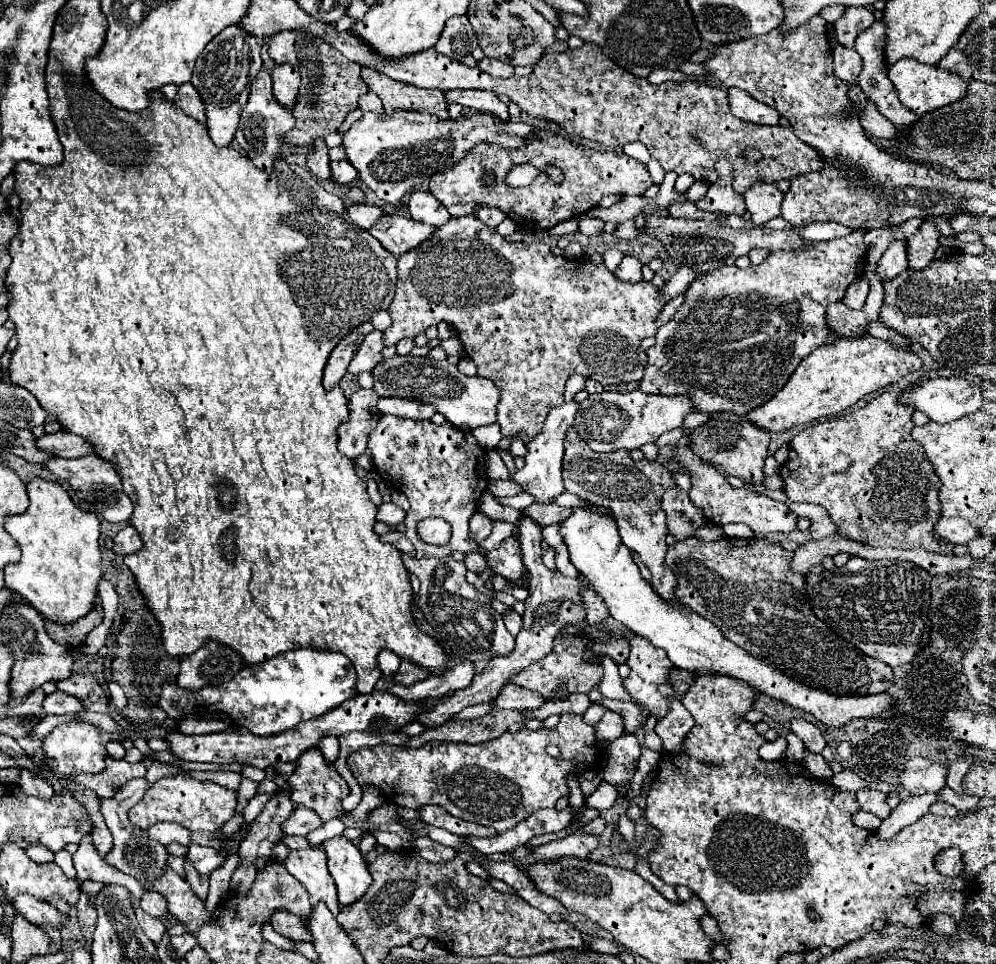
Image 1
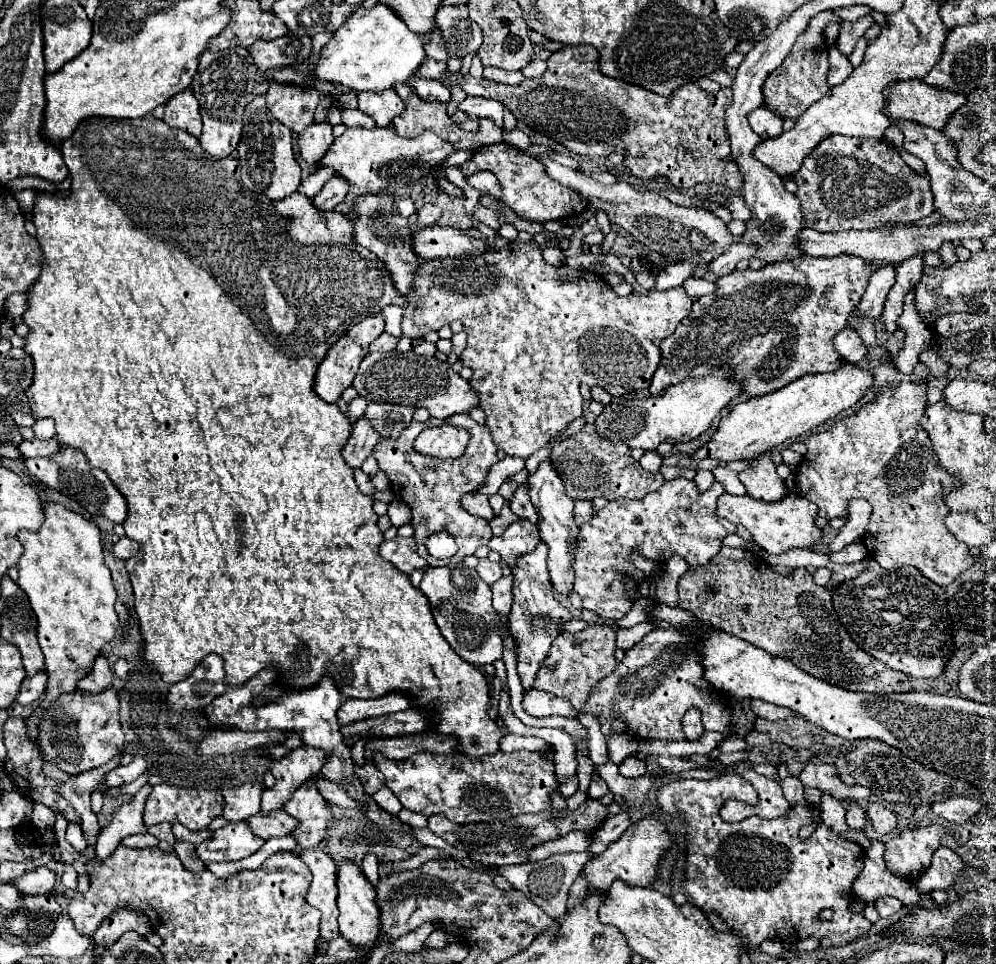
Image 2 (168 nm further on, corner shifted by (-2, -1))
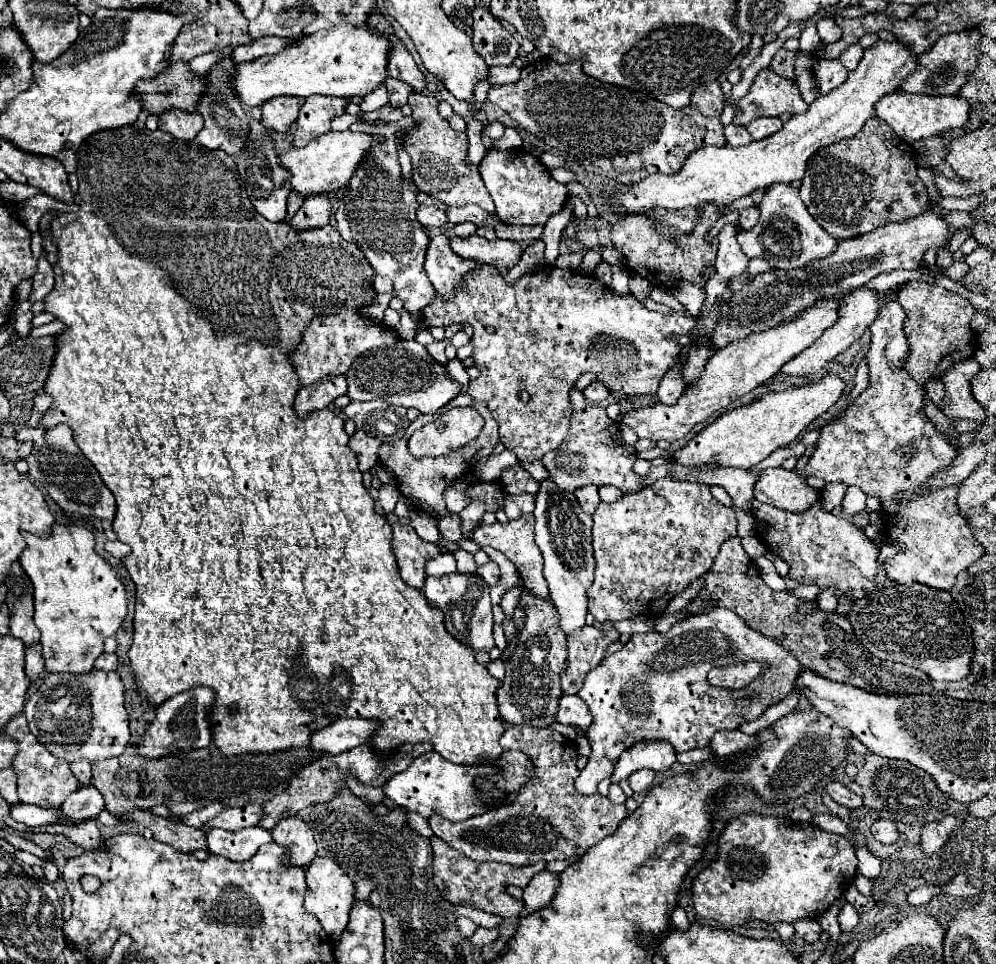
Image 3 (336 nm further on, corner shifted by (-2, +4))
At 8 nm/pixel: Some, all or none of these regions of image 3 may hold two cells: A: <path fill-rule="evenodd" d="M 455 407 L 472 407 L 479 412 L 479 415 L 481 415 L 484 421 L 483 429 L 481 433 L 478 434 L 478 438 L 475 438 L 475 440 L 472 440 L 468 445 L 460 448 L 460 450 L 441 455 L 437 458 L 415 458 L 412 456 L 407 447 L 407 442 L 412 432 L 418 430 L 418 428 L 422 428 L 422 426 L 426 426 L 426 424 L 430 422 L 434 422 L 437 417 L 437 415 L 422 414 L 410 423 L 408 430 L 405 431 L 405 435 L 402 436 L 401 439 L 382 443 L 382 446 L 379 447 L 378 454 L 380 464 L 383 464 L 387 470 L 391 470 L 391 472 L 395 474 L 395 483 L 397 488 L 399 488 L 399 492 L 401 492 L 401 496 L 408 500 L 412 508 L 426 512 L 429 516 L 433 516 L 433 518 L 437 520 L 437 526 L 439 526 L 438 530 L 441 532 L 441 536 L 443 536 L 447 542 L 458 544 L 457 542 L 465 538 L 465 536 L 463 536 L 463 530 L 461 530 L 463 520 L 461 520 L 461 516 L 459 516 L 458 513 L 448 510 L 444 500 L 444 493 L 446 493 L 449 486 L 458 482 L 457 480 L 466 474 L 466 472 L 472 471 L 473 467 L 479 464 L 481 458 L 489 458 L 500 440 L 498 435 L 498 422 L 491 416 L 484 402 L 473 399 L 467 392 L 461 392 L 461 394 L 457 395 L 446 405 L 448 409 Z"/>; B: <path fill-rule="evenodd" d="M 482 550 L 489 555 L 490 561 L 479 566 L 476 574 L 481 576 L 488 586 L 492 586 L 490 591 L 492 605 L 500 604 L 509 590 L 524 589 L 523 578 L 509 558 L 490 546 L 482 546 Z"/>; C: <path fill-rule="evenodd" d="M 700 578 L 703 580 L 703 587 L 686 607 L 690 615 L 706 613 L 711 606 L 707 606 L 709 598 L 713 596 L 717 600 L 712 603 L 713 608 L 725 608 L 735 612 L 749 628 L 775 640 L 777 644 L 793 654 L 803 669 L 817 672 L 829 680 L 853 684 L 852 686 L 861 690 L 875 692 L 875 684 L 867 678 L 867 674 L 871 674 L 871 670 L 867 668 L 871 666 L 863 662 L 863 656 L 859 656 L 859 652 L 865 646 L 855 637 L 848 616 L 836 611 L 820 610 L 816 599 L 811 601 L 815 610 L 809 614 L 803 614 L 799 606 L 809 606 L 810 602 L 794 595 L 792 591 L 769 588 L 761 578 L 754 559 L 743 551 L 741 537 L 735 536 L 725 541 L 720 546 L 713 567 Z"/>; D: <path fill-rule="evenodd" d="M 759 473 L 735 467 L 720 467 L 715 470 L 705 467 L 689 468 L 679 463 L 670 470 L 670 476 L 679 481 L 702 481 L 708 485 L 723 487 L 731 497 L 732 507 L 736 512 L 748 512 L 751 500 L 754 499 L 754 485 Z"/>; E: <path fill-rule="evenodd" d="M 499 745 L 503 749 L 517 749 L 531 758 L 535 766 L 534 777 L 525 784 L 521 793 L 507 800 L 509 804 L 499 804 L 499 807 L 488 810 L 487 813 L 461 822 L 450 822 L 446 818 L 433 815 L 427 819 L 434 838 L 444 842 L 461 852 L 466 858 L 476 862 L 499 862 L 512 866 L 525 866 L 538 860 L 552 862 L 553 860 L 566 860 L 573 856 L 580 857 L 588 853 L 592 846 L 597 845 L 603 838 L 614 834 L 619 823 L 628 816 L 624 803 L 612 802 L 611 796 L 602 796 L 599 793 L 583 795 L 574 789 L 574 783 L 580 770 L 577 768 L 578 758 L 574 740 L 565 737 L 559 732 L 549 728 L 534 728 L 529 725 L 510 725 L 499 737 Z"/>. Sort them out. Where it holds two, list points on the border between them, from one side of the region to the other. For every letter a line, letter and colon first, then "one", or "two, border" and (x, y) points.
A: one
B: two, border (490, 561), (494, 561), (499, 569), (499, 578), (492, 586)
C: one
D: one
E: one

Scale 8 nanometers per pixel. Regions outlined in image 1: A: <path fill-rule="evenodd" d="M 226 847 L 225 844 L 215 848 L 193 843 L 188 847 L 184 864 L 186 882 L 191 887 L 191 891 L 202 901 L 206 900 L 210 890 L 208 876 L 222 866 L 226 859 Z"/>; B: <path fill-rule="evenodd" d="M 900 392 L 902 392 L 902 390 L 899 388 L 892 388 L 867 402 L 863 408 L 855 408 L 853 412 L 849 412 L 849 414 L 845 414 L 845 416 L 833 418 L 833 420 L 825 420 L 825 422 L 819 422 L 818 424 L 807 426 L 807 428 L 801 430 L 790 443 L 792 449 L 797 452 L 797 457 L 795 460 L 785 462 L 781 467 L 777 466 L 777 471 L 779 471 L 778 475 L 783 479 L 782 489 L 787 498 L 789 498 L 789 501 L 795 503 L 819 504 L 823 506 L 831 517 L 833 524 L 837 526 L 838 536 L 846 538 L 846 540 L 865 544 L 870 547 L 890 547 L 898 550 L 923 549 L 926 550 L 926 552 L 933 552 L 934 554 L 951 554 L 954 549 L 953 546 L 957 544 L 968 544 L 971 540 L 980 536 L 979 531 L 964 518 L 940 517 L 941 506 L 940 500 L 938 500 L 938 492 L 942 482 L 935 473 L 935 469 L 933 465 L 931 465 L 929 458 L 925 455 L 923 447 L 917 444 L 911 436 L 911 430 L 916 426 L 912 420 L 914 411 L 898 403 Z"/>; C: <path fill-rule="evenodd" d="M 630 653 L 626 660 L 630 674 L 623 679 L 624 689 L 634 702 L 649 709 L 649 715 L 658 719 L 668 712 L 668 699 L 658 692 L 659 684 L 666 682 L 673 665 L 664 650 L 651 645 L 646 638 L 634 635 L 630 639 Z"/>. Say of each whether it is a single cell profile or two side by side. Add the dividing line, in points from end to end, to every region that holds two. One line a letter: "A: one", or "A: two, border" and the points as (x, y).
A: two, border (186, 862), (199, 874), (207, 876)
B: two, border (939, 516), (934, 523), (933, 531), (952, 546)
C: one

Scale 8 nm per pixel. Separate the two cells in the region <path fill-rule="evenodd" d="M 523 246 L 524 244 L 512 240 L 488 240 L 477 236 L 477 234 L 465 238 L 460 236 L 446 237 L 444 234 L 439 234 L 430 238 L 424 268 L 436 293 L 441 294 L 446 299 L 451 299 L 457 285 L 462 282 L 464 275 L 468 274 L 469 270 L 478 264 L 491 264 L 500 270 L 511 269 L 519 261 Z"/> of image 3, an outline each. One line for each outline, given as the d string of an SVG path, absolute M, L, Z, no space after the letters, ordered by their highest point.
M439 234L430 238L425 255L424 268L436 293L451 299L465 274L479 263L457 257L450 250L448 237Z
M477 234L465 238L448 237L448 243L457 257L479 264L491 264L500 270L513 268L519 261L524 246L512 240L488 240Z

